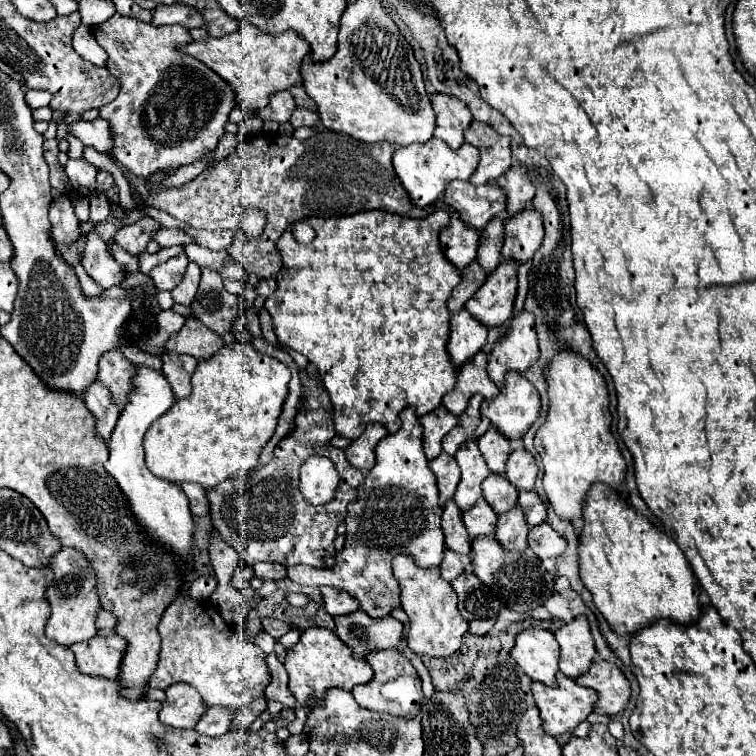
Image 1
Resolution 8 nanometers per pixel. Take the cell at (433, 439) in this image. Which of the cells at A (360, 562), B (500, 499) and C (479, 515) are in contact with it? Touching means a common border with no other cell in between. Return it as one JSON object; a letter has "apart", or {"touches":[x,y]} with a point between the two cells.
{"A":{"touches":[422,438]},"B":"apart","C":"apart"}

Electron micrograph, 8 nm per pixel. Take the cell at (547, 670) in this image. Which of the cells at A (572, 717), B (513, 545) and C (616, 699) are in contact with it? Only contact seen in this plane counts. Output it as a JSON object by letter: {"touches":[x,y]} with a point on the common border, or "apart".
{"A":{"touches":[547,684]},"B":"apart","C":"apart"}

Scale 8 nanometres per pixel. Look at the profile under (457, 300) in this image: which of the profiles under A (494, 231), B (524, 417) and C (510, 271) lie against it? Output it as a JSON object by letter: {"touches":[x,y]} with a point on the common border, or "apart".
{"A":{"touches":[481,267]},"B":"apart","C":{"touches":[475,292]}}

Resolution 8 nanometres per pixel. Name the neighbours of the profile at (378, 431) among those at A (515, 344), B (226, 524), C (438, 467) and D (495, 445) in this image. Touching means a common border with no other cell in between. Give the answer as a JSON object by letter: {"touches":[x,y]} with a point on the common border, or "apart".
{"A":"apart","B":{"touches":[351,464]},"C":"apart","D":"apart"}

